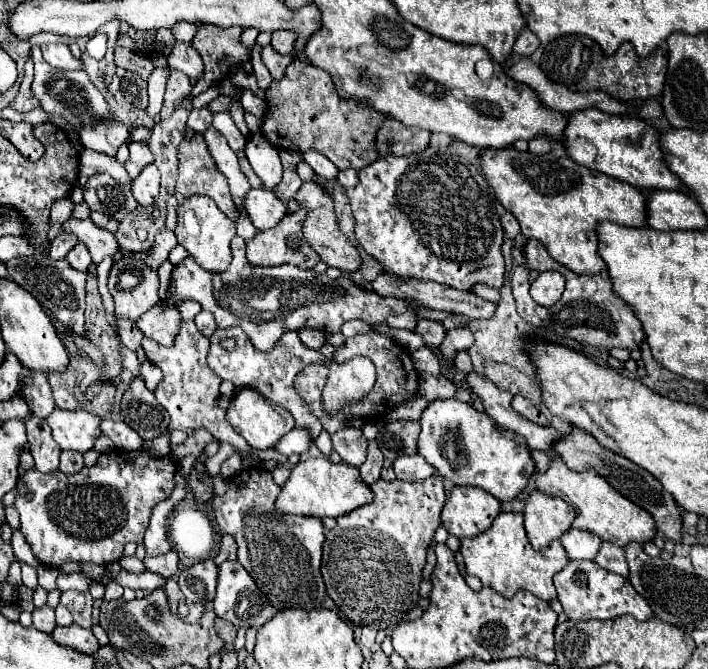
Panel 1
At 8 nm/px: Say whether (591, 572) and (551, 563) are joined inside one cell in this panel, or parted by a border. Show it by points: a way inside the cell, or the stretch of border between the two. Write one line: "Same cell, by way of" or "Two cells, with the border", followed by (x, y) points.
Two cells, with the border (557, 598), (557, 590), (553, 581), (553, 577), (559, 571), (562, 571), (569, 564), (570, 560)

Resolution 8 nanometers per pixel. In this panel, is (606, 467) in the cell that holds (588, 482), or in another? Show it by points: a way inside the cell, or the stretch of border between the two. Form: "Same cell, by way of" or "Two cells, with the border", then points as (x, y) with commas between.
Two cells, with the border (551, 455), (563, 461), (569, 469), (578, 472), (592, 471), (603, 477), (621, 495), (629, 498), (639, 507), (646, 509), (653, 516), (657, 529)

